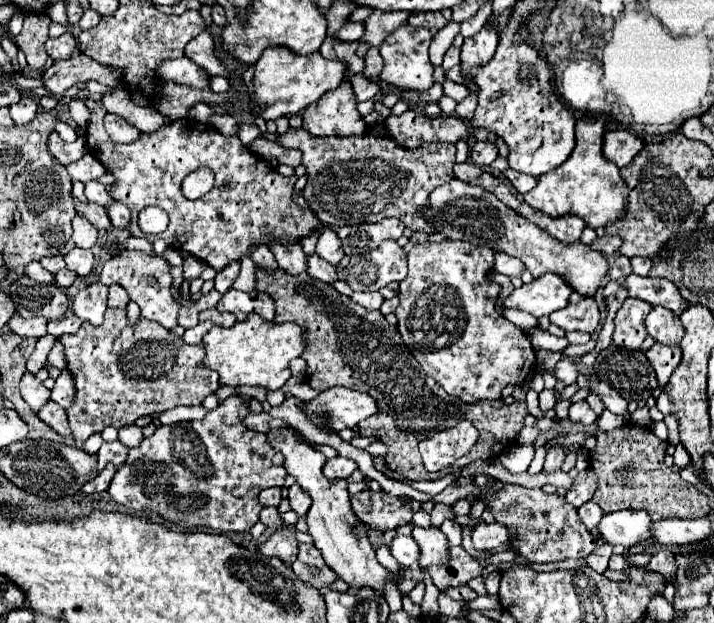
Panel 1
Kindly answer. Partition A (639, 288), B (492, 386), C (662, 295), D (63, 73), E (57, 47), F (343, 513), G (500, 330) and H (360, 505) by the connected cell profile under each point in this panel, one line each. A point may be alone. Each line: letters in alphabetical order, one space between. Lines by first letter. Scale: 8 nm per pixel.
A C
B G
D
E
F
H

